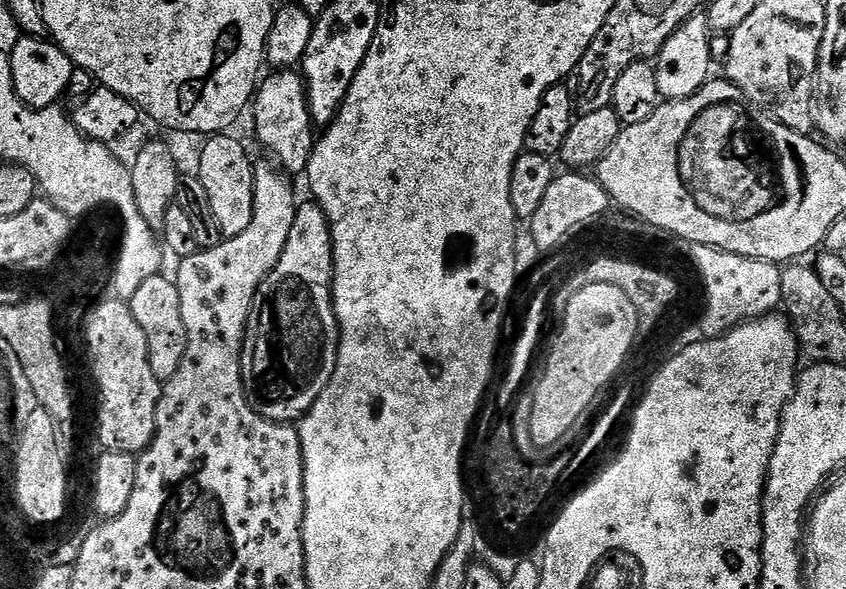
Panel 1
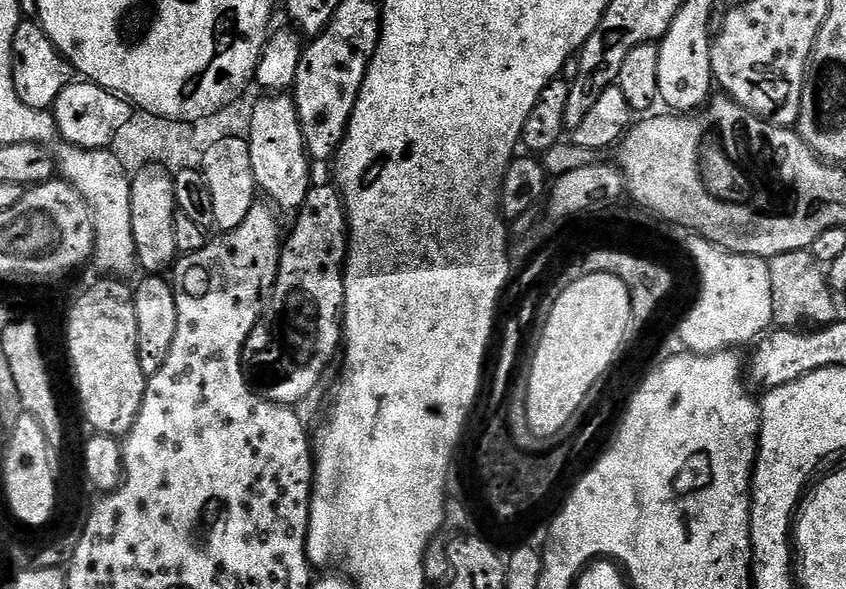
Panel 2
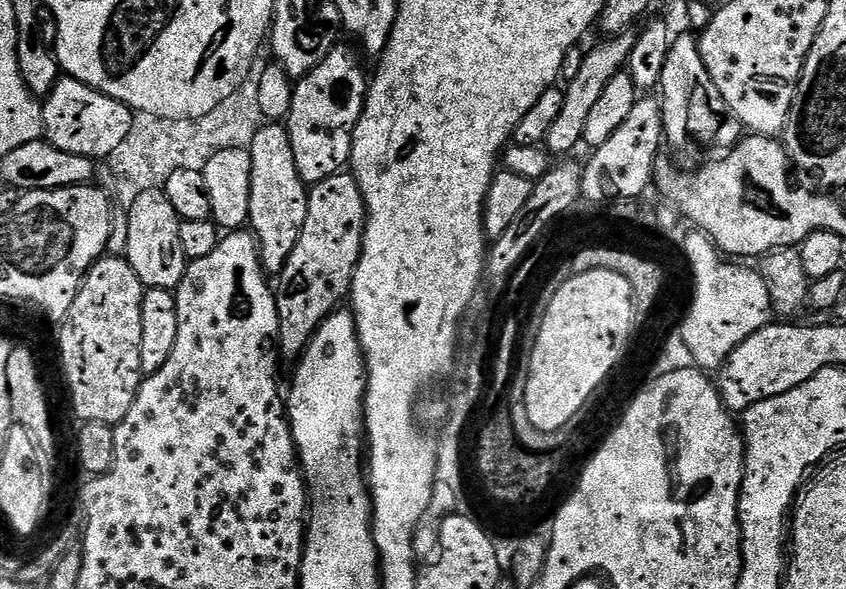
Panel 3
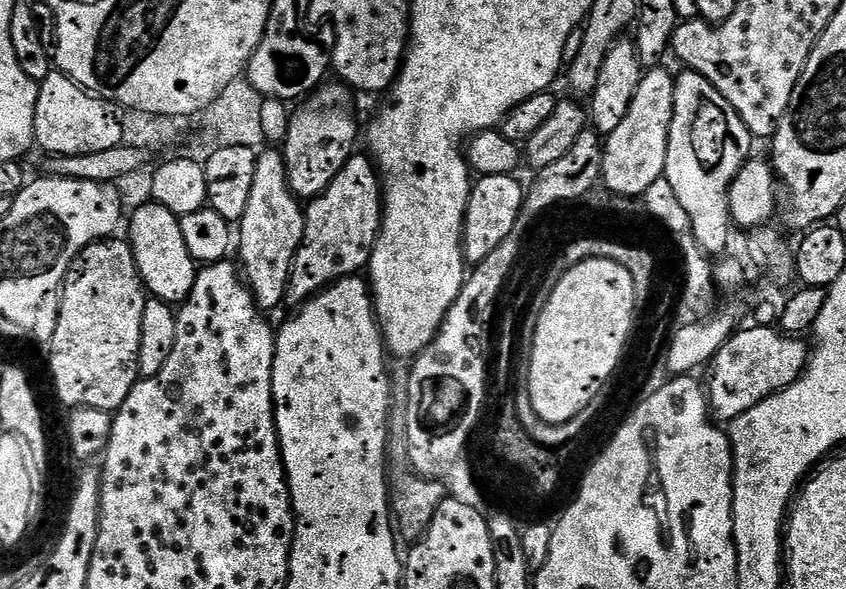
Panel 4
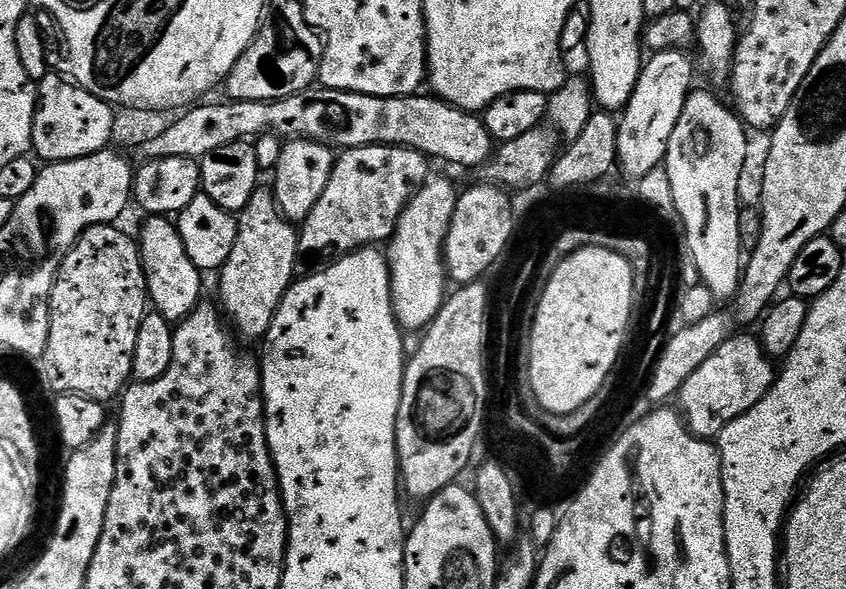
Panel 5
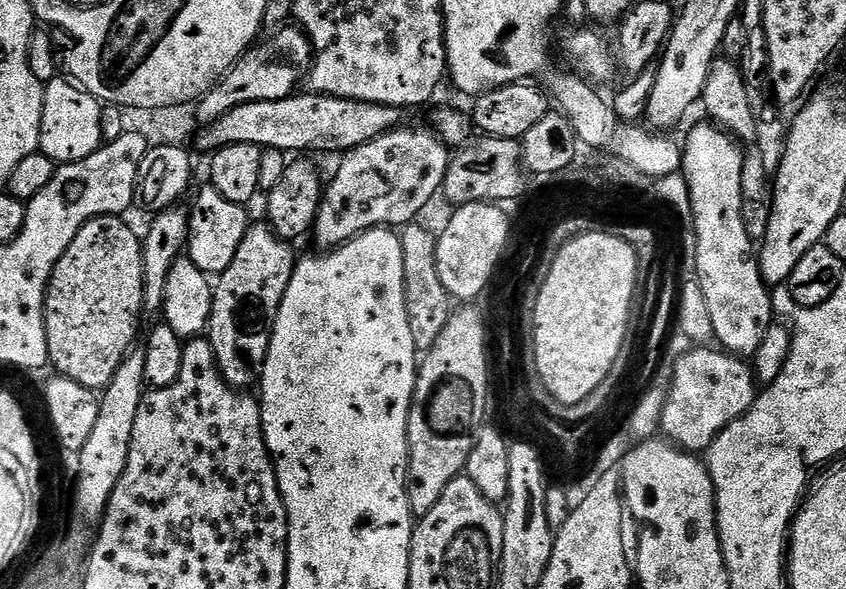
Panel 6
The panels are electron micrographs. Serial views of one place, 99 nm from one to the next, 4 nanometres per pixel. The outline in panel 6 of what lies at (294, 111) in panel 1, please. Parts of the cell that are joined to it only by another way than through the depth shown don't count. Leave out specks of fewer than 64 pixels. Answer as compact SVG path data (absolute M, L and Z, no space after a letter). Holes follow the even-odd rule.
M253 223L238 245L234 262L219 273L212 289L212 313L206 339L216 359L216 369L230 388L248 390L257 383L257 369L268 353L270 325L286 294L286 286L296 268L293 245L280 239L267 223Z

